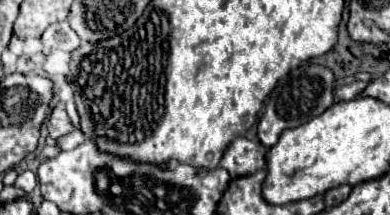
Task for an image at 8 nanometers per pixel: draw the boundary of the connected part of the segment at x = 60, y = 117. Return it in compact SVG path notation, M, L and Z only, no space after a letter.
M57 107L57 109L53 109L53 113L51 113L49 121L47 121L47 129L49 129L49 135L53 139L59 139L63 135L69 135L69 133L77 131L79 127L75 127L71 123L71 119L67 117L67 113L65 113L63 107Z

